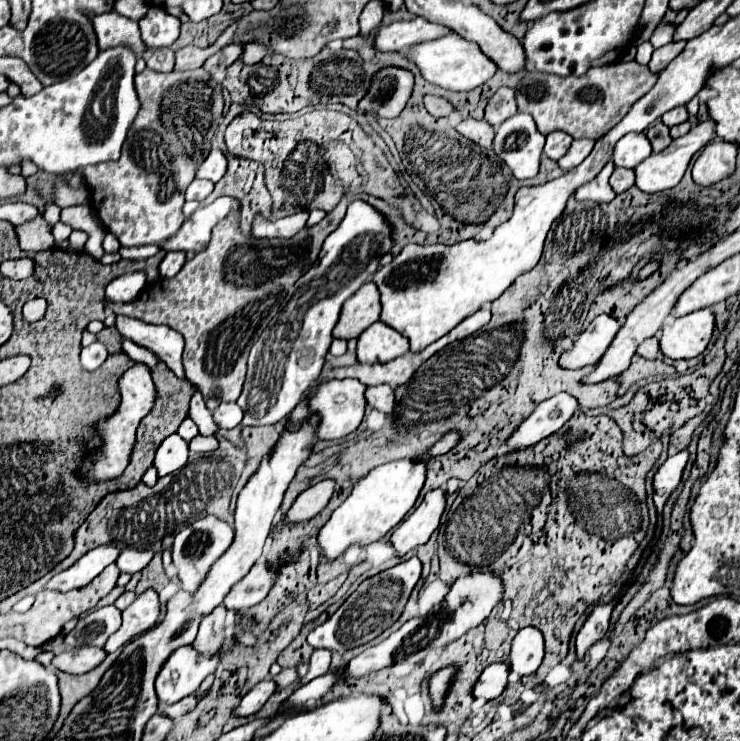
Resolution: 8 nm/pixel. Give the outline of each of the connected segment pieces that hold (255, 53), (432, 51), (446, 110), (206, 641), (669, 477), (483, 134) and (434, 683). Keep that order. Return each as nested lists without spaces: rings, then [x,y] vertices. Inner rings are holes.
[[[249,43],[244,46],[241,59],[246,65],[256,64],[260,62],[268,52],[269,49],[261,44]]]
[[[446,34],[442,38],[416,44],[406,52],[406,58],[418,66],[420,76],[424,80],[428,80],[430,84],[442,86],[446,90],[456,90],[456,92],[472,90],[472,88],[484,84],[498,70],[496,64],[488,56],[484,56],[482,50],[474,42],[468,42],[454,34]]]
[[[426,96],[426,110],[438,110],[438,118],[442,116],[448,116],[454,112],[454,106],[446,100],[446,98],[440,98],[440,96]]]
[[[218,606],[212,614],[202,618],[198,636],[192,642],[192,648],[198,652],[198,656],[214,656],[224,648],[224,640],[226,640],[224,618],[226,618],[224,606]]]
[[[682,450],[676,456],[670,456],[654,474],[652,478],[652,490],[654,490],[654,506],[656,512],[662,512],[664,502],[668,500],[670,492],[680,484],[682,470],[688,462],[688,452]]]
[[[466,118],[460,124],[456,124],[456,130],[466,136],[468,140],[476,142],[482,148],[490,148],[492,140],[494,140],[494,128],[490,124],[486,124],[484,120],[474,120],[474,118]]]
[[[444,668],[444,670],[438,670],[436,674],[432,674],[430,678],[430,698],[436,706],[442,704],[450,684],[452,684],[452,678],[454,678],[454,668]]]

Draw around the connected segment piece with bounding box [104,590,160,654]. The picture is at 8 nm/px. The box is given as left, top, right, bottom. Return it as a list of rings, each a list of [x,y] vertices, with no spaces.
[[[146,590],[122,612],[122,626],[106,640],[104,652],[110,654],[120,646],[128,644],[134,636],[150,630],[156,624],[158,614],[160,614],[158,594],[154,590]]]

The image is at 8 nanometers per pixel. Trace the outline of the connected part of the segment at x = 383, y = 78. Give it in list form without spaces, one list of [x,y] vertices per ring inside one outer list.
[[[384,68],[374,76],[372,88],[358,108],[362,112],[374,112],[382,118],[396,118],[404,110],[412,94],[412,86],[414,76],[408,70]]]

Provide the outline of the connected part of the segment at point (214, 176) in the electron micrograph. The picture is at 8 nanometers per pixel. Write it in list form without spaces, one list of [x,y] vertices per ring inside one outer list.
[[[214,148],[214,150],[208,154],[208,158],[200,164],[200,168],[198,168],[198,178],[206,178],[206,180],[210,180],[210,182],[216,184],[216,182],[224,176],[226,166],[228,166],[226,156],[224,156],[218,148]]]

